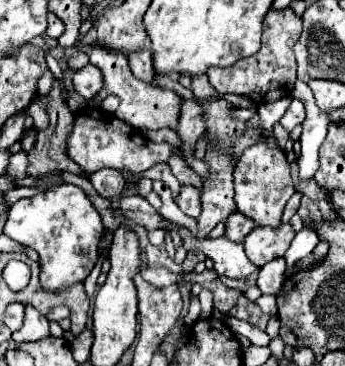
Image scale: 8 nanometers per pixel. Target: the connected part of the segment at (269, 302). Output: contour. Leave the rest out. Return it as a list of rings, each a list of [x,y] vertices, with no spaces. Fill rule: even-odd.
[[[262,295],[258,301],[258,307],[268,313],[268,315],[276,315],[276,297],[274,295]]]

